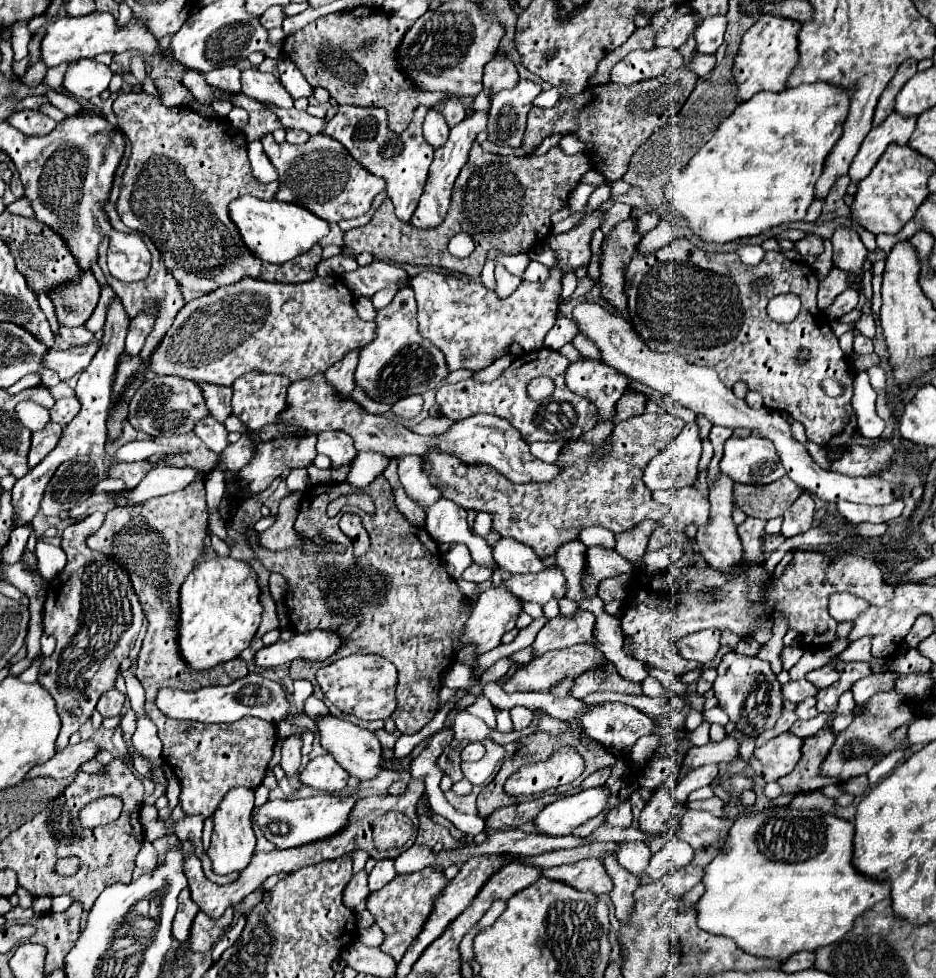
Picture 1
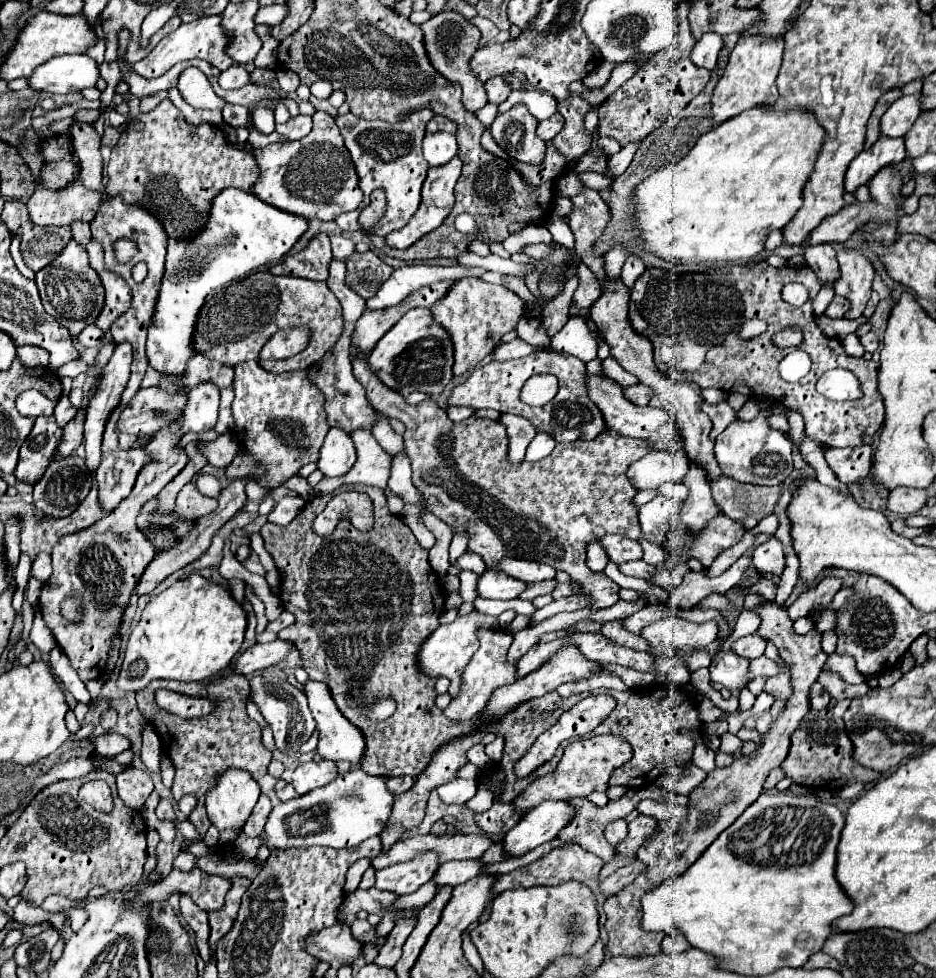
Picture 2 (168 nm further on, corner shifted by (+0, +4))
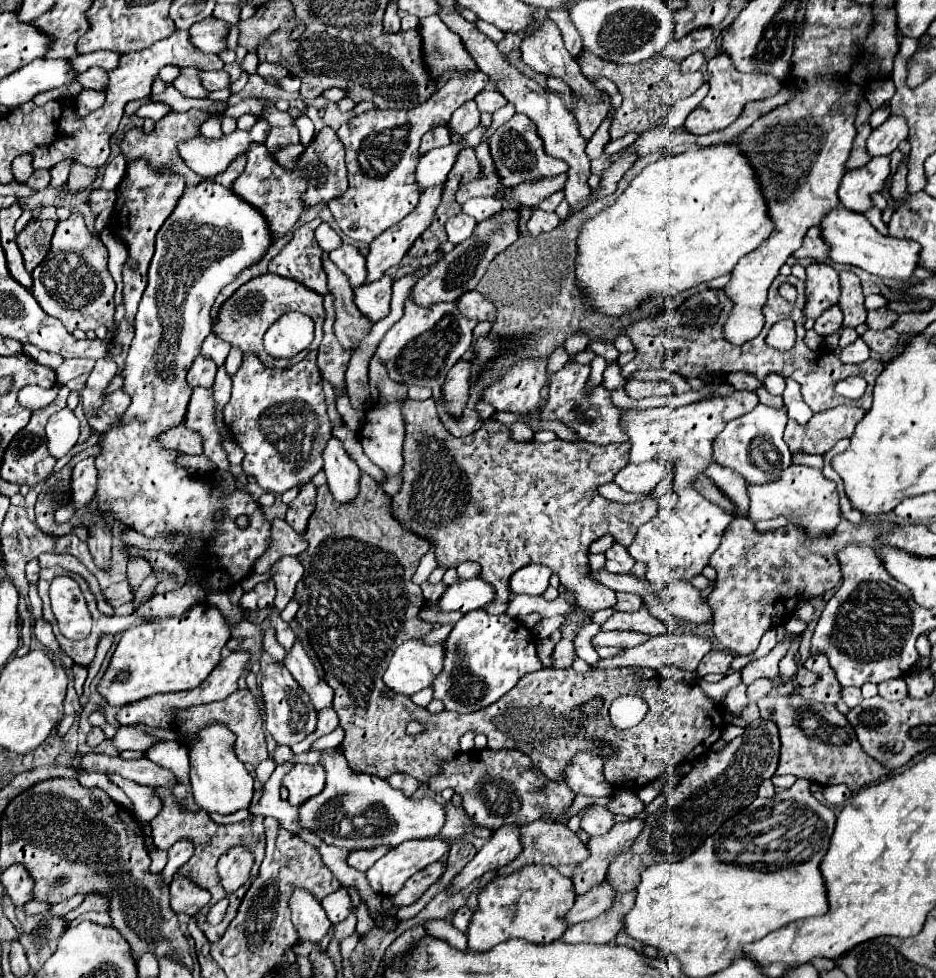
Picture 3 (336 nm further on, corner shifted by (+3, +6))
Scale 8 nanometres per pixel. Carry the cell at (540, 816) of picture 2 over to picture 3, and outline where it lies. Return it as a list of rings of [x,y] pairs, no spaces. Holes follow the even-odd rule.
[[[503,825],[499,827],[491,839],[483,845],[483,849],[467,863],[467,867],[453,879],[449,885],[451,891],[459,891],[467,887],[471,881],[477,881],[483,873],[499,869],[509,865],[519,857],[523,851],[521,847],[521,835],[519,835],[519,825]]]

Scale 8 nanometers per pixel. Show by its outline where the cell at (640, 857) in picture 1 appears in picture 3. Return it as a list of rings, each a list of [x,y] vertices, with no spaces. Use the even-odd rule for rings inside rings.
[[[595,805],[591,811],[587,811],[581,821],[581,829],[585,833],[589,833],[591,837],[605,835],[613,825],[615,825],[615,815],[609,809],[599,807],[599,805]]]

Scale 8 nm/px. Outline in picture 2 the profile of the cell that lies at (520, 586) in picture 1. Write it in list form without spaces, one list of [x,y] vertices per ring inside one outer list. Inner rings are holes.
[[[486,569],[476,583],[478,597],[482,599],[516,599],[526,589],[524,583],[518,583],[518,579],[510,579],[502,571]]]

